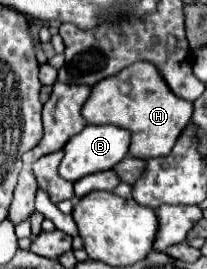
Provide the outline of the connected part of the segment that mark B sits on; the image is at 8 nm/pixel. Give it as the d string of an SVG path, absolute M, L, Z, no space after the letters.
M89 124L87 128L83 128L79 134L75 134L65 144L65 148L63 148L65 156L63 156L61 164L59 164L59 176L69 180L69 182L77 182L87 174L111 170L127 154L129 140L131 140L129 130L123 130L119 126L91 126Z

